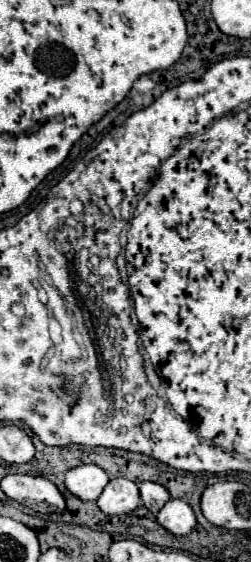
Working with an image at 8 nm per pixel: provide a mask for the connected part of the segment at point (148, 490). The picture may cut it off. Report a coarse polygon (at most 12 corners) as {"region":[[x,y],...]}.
{"region":[[140,482],[140,498],[154,514],[170,500],[156,482]]}

